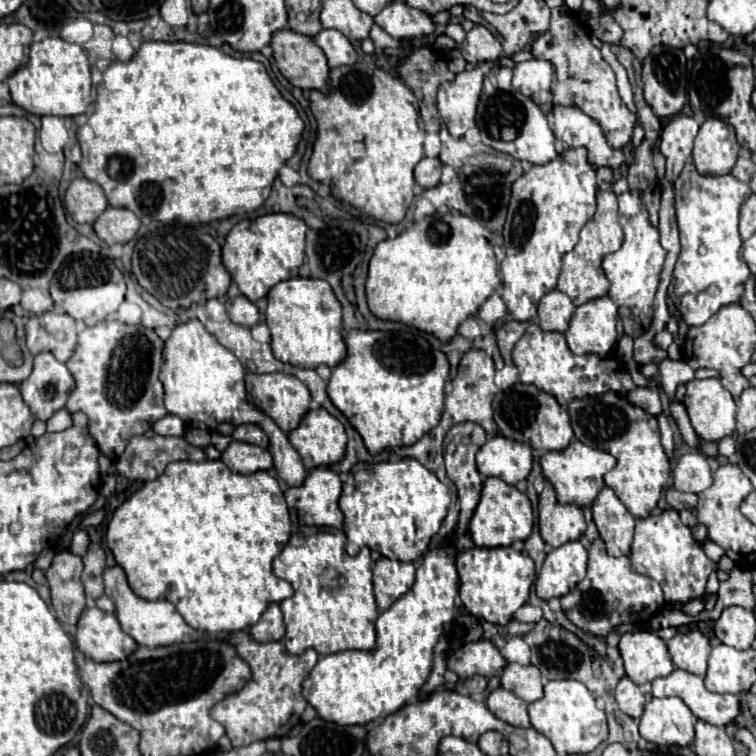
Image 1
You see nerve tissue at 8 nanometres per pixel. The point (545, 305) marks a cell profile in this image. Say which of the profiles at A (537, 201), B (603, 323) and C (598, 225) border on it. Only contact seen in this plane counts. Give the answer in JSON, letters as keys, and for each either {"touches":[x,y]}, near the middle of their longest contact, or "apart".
{"A":{"touches":[537,305]},"B":{"touches":[570,319]},"C":{"touches":[564,293]}}

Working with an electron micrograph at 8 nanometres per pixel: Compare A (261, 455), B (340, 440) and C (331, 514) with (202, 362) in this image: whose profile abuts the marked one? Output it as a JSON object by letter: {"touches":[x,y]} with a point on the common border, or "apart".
{"A":{"touches":[271,456]},"B":{"touches":[297,453]},"C":{"touches":[297,484]}}

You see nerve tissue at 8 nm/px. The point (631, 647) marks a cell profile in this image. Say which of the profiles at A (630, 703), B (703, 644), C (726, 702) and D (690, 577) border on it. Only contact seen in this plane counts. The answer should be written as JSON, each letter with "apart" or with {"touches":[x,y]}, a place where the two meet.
{"A":{"touches":[633,681]},"B":{"touches":[669,653]},"C":{"touches":[663,676]},"D":"apart"}

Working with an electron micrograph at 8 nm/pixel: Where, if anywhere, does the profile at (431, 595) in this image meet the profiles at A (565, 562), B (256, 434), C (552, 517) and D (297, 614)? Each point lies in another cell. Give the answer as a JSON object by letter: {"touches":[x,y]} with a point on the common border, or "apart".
{"A":"apart","B":"apart","C":"apart","D":{"touches":[358,649]}}

